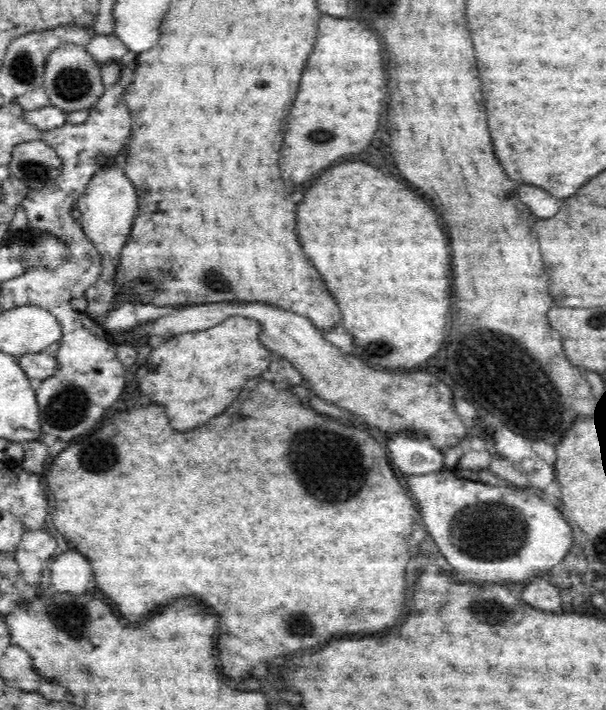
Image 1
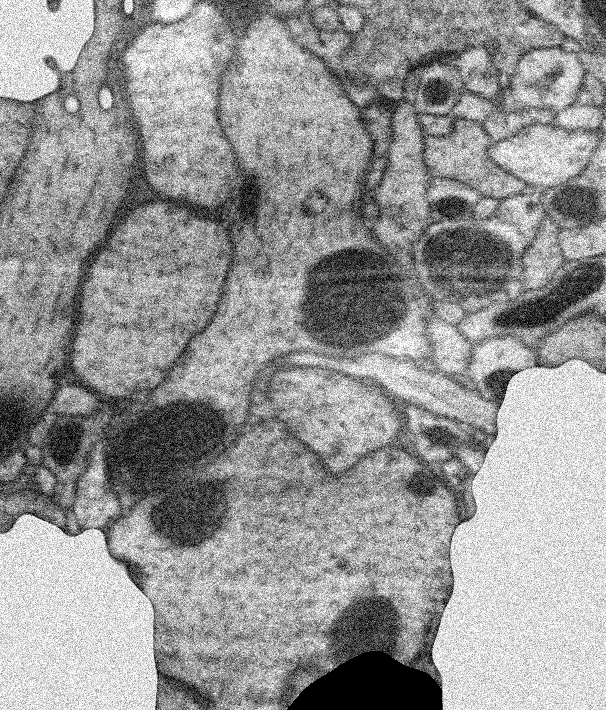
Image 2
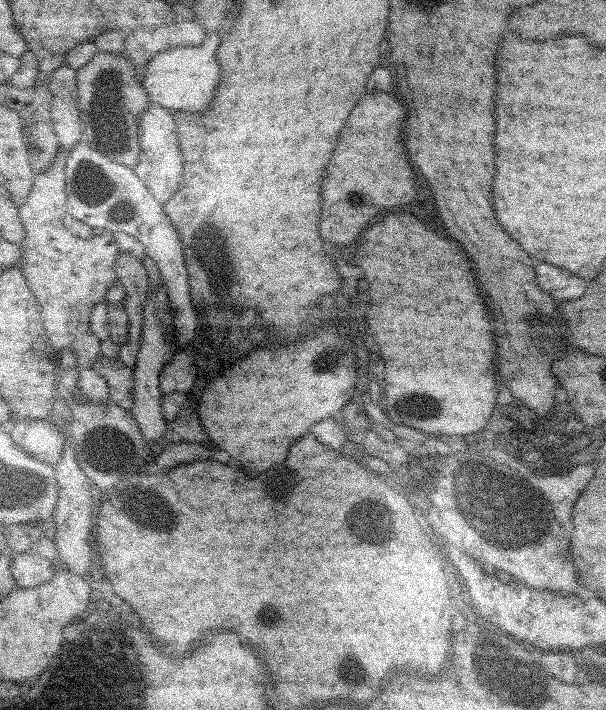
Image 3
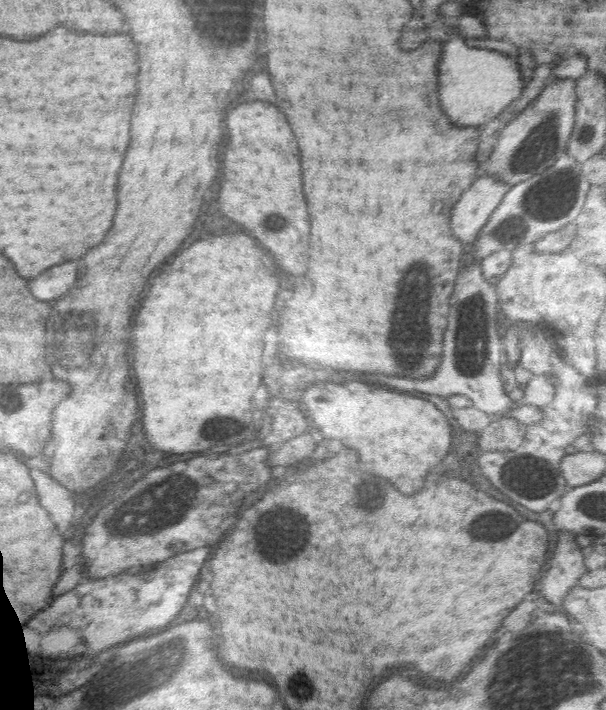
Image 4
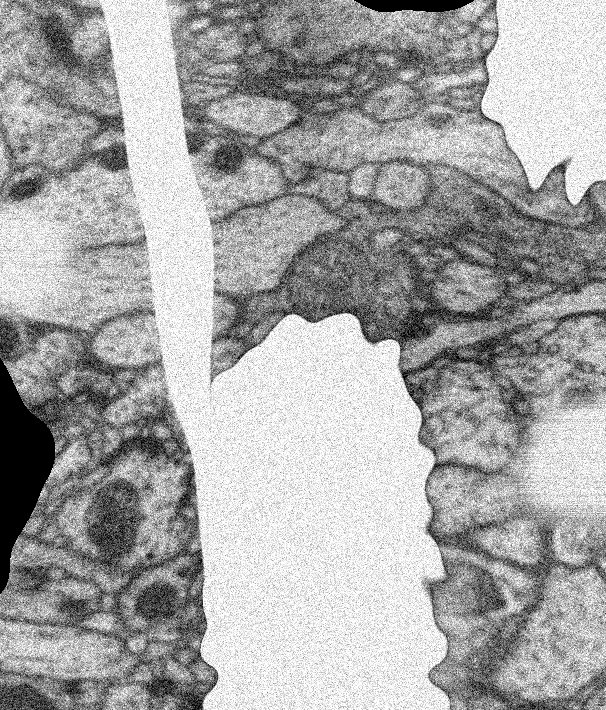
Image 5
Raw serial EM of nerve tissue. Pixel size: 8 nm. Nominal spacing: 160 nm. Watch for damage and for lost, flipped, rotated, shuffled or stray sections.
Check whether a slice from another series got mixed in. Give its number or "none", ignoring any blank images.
5

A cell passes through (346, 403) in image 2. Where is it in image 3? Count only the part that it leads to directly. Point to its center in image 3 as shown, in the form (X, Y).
(260, 411)

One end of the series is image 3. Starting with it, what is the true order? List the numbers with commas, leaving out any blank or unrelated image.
3, 4, 1, 2

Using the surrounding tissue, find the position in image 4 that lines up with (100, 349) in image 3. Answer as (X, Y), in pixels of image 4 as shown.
(537, 379)

